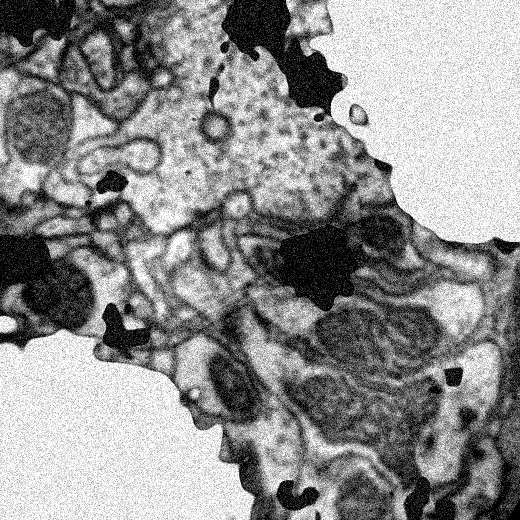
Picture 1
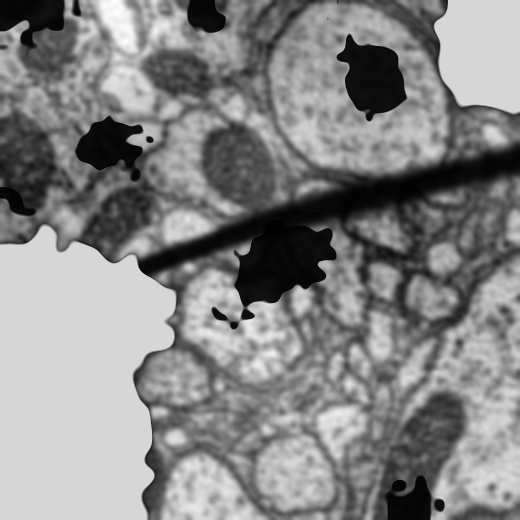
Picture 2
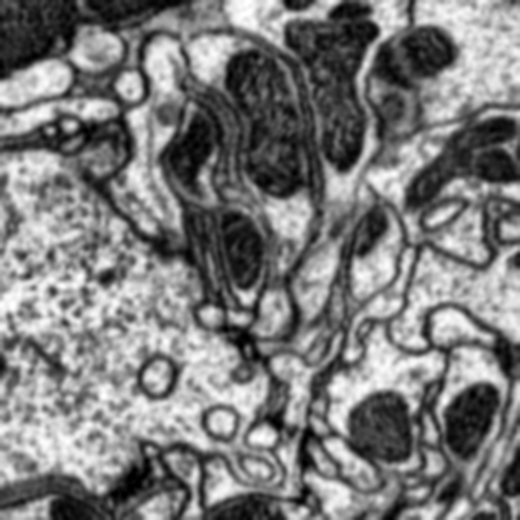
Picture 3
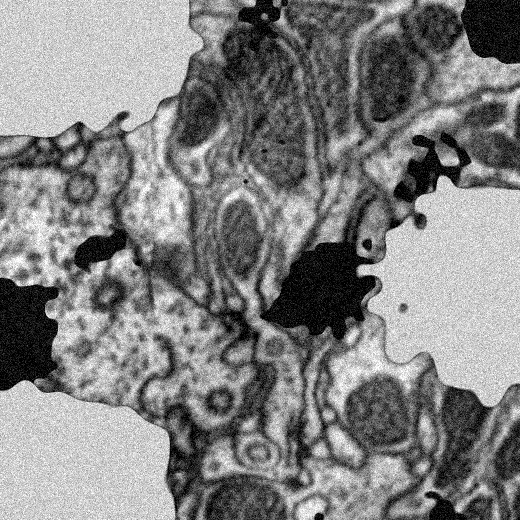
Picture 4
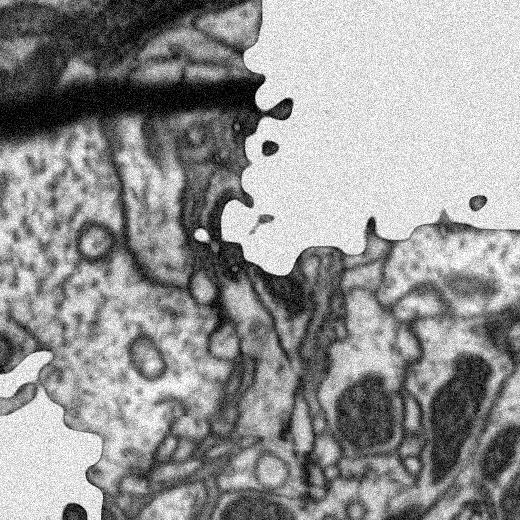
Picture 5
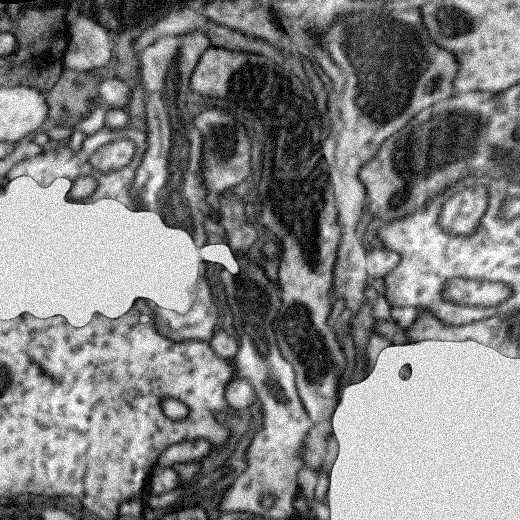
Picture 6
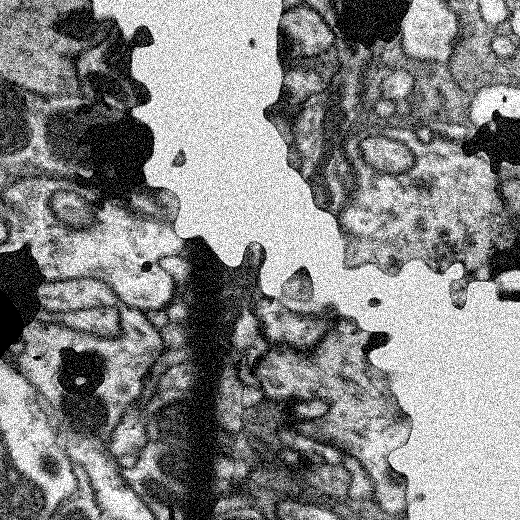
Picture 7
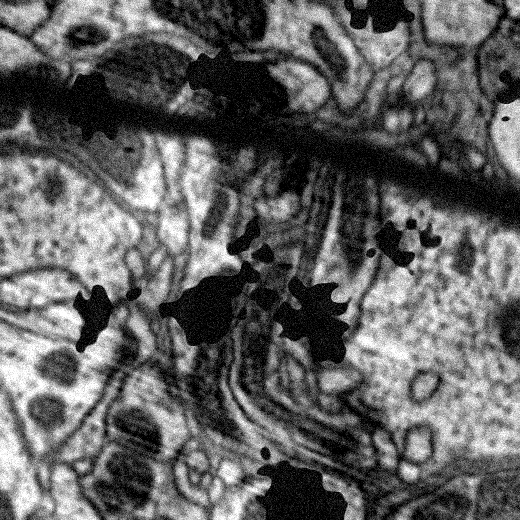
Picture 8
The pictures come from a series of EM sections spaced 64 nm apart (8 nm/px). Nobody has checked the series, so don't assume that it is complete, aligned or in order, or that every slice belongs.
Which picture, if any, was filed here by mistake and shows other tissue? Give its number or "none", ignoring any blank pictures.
2

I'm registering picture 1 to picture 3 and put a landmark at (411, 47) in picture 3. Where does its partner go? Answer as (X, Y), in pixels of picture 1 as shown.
(371, 511)

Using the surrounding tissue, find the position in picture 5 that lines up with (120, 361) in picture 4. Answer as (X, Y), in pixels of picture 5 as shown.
(105, 317)

